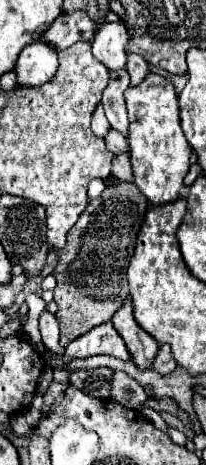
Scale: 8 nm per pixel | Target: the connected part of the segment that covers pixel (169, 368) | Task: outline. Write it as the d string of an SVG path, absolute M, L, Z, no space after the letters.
M160 345L158 355L156 355L154 363L152 363L152 369L154 369L156 373L160 373L160 375L170 375L170 373L174 373L176 367L178 367L178 365L174 363L170 345Z

